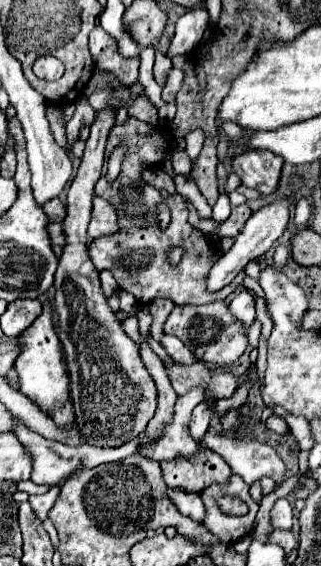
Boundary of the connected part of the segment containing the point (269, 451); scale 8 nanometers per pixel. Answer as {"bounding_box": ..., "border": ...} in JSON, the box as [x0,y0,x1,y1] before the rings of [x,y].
{"bounding_box":[201,431,287,485],"border":[[[209,431],[207,437],[203,437],[201,445],[219,453],[231,471],[235,475],[241,475],[247,485],[253,485],[263,477],[269,477],[279,485],[287,475],[287,467],[277,451],[271,445],[257,441],[255,437],[229,439],[221,433]]]}

